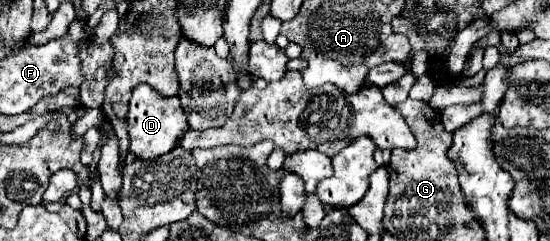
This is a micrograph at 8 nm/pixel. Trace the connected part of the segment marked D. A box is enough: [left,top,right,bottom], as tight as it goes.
[127,83,189,161]

